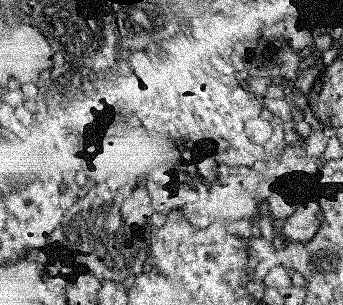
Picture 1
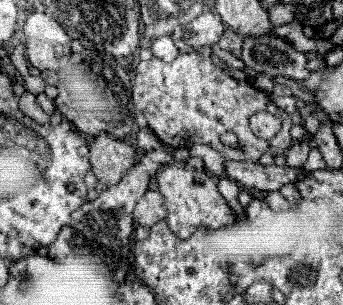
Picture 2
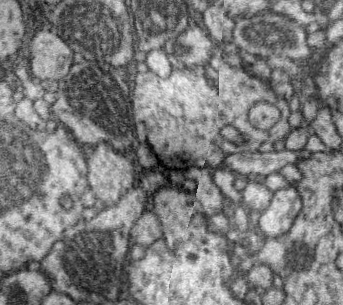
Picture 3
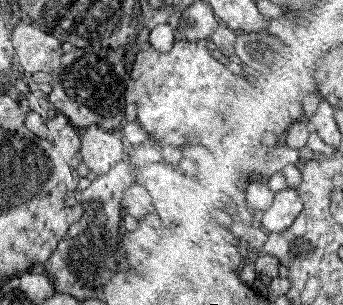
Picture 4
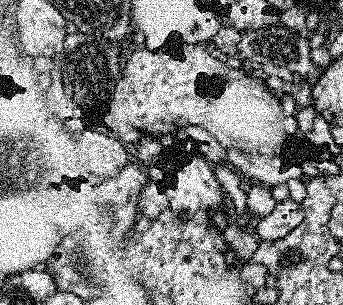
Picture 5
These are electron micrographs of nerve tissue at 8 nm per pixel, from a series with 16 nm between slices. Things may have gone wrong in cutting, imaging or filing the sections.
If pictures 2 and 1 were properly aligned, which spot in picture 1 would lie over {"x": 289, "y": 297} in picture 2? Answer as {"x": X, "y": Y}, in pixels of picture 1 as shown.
{"x": 311, "y": 281}

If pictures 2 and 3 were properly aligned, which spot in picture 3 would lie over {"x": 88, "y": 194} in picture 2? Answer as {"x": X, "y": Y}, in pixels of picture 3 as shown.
{"x": 85, "y": 212}

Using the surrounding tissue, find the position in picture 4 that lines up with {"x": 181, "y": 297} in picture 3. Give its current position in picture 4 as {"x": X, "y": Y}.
{"x": 191, "y": 281}

